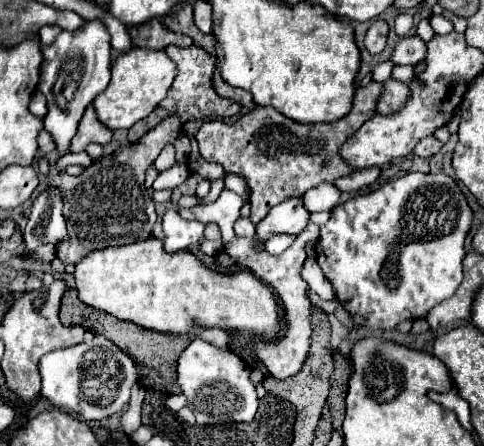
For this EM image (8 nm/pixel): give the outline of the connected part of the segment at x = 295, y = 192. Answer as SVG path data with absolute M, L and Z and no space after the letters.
M382 82L358 88L350 114L340 118L340 122L330 124L298 124L270 106L256 106L234 122L206 120L196 134L200 154L206 162L222 164L226 172L254 176L250 220L258 224L278 202L290 196L302 196L306 190L316 188L322 182L334 182L354 172L354 168L340 156L340 146L366 122L366 118L376 114L382 90Z

